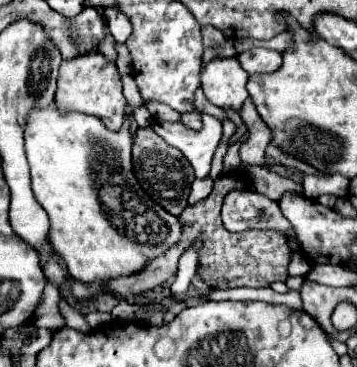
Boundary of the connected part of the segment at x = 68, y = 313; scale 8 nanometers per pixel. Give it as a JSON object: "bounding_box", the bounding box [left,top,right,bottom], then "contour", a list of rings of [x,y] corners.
{"bounding_box":[60,300,92,332],"contour":[[[60,300],[60,312],[62,312],[62,316],[66,316],[66,322],[68,322],[68,326],[70,328],[76,328],[76,330],[80,330],[80,332],[92,332],[92,328],[86,324],[86,320],[82,318],[82,314],[78,312],[78,310],[74,310],[66,300]]]}

